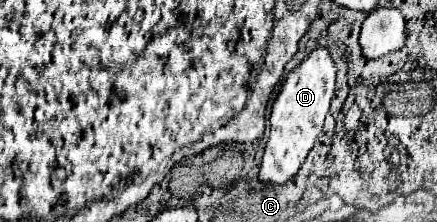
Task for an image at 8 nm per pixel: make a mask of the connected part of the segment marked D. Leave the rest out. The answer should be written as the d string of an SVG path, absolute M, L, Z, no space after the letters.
M327 48L313 50L307 60L291 74L287 74L281 94L271 108L271 134L259 166L259 180L269 184L287 184L297 176L301 164L311 152L317 136L321 134L325 114L329 112L331 98L335 96L335 66Z

